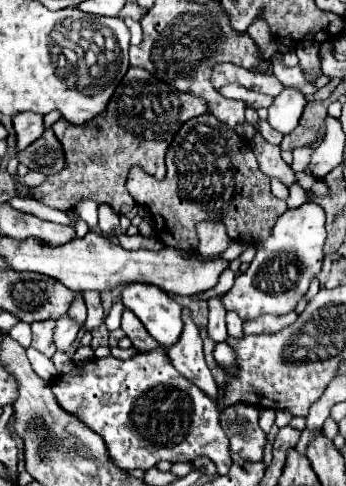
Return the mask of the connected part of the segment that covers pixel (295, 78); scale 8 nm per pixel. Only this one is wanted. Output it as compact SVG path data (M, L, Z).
M274 55L271 57L270 62L273 66L273 73L281 79L283 86L299 89L305 95L311 95L311 93L317 91L315 85L309 85L309 82L306 81L299 66L288 68L279 65L279 63L274 65Z

